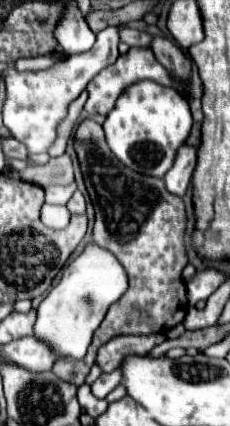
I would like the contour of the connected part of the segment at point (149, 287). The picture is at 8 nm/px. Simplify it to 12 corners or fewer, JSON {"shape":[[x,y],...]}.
{"shape":[[77,125],[97,219],[93,241],[129,275],[81,361],[81,387],[97,349],[185,319],[183,201],[127,169],[103,127]]}

